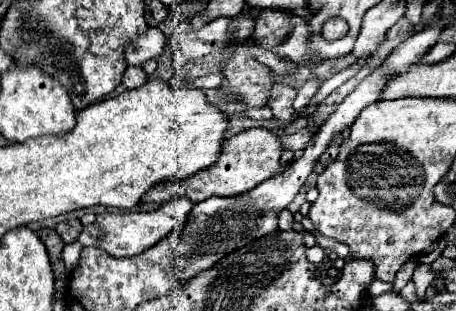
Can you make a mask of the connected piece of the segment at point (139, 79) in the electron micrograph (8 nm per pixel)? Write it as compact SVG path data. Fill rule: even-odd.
M128 67L122 75L122 85L126 85L128 89L136 89L146 81L146 73L142 71L142 67Z

